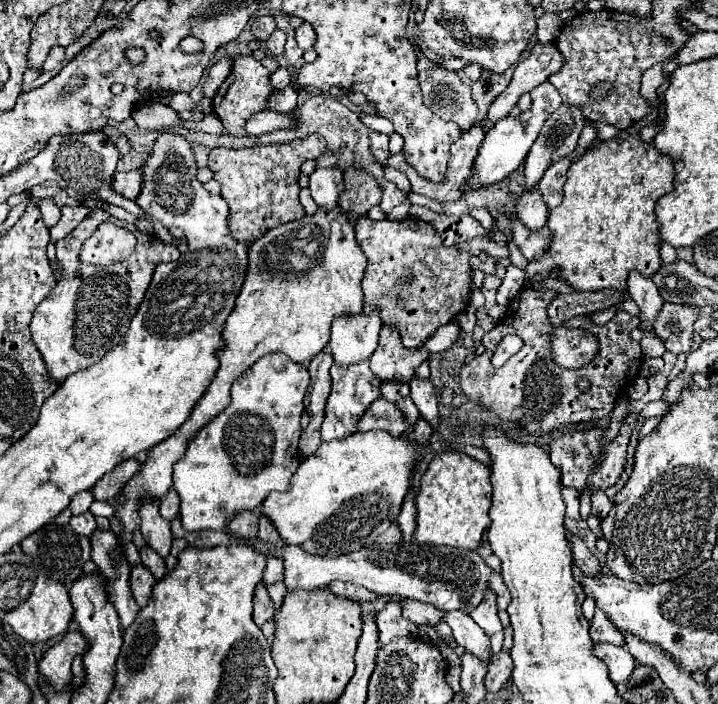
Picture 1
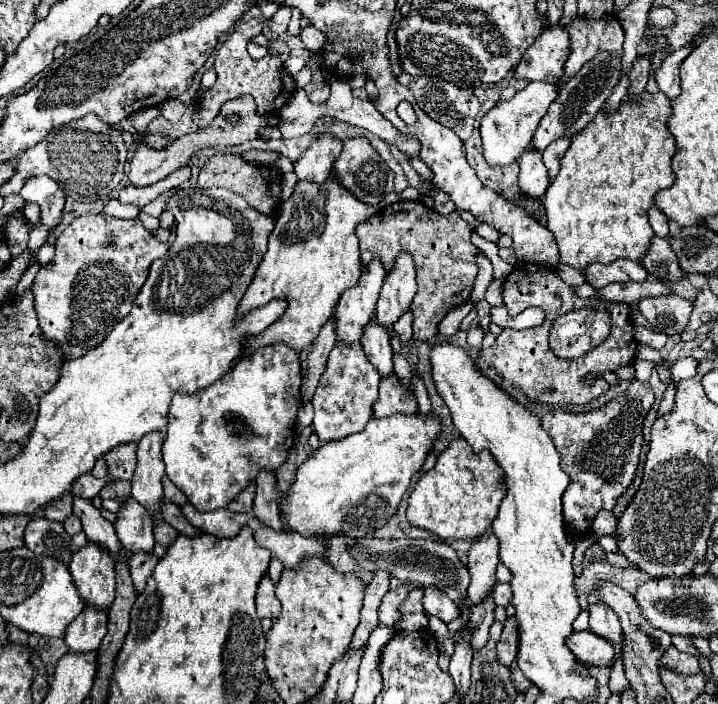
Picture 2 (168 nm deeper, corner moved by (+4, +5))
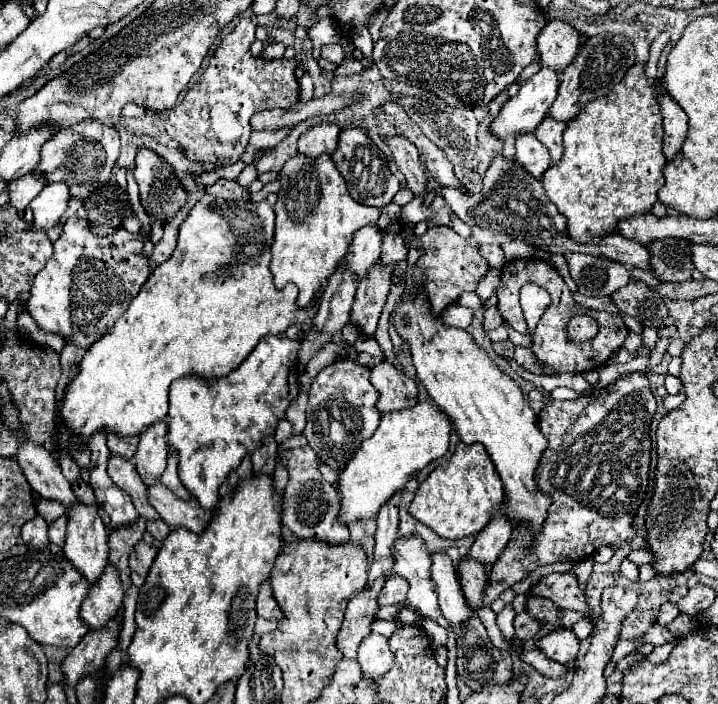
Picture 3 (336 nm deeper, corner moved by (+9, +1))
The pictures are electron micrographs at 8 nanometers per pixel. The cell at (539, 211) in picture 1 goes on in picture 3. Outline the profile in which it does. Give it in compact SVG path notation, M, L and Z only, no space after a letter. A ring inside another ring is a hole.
M522 134L516 138L516 160L534 176L542 178L546 168L550 166L550 154L546 146L534 138L534 134Z

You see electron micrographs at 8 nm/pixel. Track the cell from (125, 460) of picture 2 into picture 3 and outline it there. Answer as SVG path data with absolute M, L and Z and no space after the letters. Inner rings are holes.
M108 434L108 448L112 454L118 454L126 460L130 460L136 452L136 446L138 446L138 440L140 436L134 436L134 438L118 438L116 434Z

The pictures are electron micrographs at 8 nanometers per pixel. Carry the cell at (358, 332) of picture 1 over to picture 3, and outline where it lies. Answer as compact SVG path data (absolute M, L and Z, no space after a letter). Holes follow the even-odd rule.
M364 226L354 234L346 254L346 266L358 276L358 280L364 278L370 266L374 264L374 260L378 260L380 242L382 242L382 234L378 226Z

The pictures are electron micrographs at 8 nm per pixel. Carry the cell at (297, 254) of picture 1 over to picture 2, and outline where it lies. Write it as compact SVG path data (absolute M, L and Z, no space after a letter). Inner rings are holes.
M329 178L323 186L317 186L311 182L297 182L291 198L279 206L277 222L275 222L275 228L269 236L269 248L267 248L267 252L255 272L251 286L247 288L245 296L241 298L239 306L237 306L237 318L245 318L251 310L261 308L267 302L277 300L277 298L287 300L287 310L277 322L273 322L261 334L247 336L243 340L243 354L241 356L253 354L253 350L257 350L257 348L279 344L279 342L291 346L297 352L311 346L311 342L317 338L319 330L333 316L333 308L339 302L341 294L345 290L353 288L361 278L363 268L361 268L361 252L359 252L357 236L355 236L355 226L363 218L373 216L377 210L379 210L377 206L365 206L361 200L357 200L351 192L347 192L343 186L339 186L339 182L335 178Z

